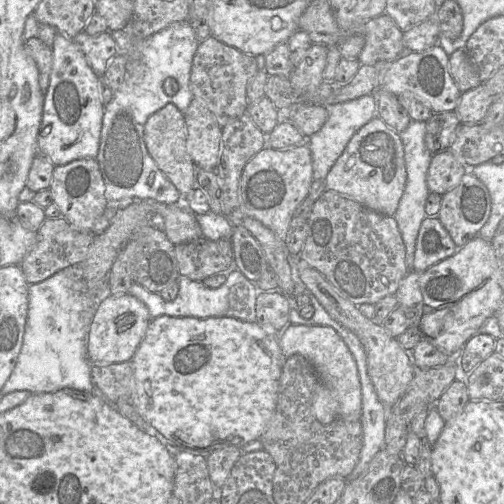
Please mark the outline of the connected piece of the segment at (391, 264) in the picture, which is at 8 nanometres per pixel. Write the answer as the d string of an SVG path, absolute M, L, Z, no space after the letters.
M326 190L314 202L307 222L307 237L299 258L322 274L342 297L359 306L374 305L386 296L395 295L409 269L405 262L405 245L393 216L369 210L347 196Z

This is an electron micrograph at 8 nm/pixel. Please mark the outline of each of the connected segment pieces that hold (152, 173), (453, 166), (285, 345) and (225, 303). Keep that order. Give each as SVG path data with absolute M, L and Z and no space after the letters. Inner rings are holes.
M175 22L143 40L141 64L132 75L126 76L125 73L125 80L119 89L114 92L110 102L105 105L99 150L95 159L103 178L108 207L111 209L126 208L134 201L145 200L154 200L168 205L182 203L183 197L179 191L157 167L147 151L144 142L144 125L152 114L168 103L175 105L183 114L187 110L194 98L190 90L190 73L193 57L199 42L200 40L197 38L189 22ZM168 77L174 78L178 83L178 91L171 96L166 95L162 88L162 82Z
M450 150L432 155L427 171L426 183L430 193L444 195L461 182L469 169Z
M288 324L278 332L278 343L285 359L292 355L305 357L315 369L319 384L312 398L312 411L324 424L337 419L360 421L362 415L361 384L356 362L337 332L328 326Z
M232 267L228 270L226 282L219 288L208 288L201 281L193 281L181 276L178 281L178 295L170 302L164 301L159 294L152 293L140 284L133 283L128 293L140 300L148 309L151 318L160 316L171 317L230 317L244 322L256 321L256 297L258 289L255 283L249 281L239 270Z

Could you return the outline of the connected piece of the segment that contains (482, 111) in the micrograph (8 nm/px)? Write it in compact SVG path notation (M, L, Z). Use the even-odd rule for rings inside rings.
M484 83L462 92L457 108L454 110L460 123L476 124L481 122L494 102L495 97Z

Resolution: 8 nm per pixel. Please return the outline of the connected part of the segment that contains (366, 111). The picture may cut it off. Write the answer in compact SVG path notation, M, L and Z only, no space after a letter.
M373 94L325 106L328 109L328 118L319 131L307 138L312 158L313 180L325 179L331 167L343 153L351 137L376 114L376 100Z

